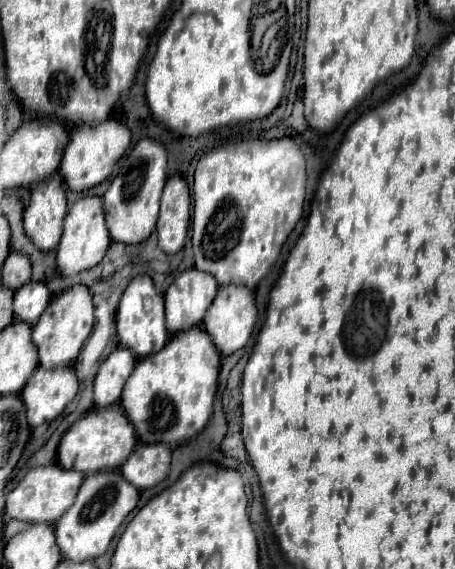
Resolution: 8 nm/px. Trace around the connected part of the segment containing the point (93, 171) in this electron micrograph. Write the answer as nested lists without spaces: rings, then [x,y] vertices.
[[[108,119],[100,123],[100,127],[78,127],[72,131],[70,143],[64,151],[60,175],[72,191],[92,189],[112,175],[114,165],[122,159],[128,147],[130,147],[130,129],[120,121]]]

